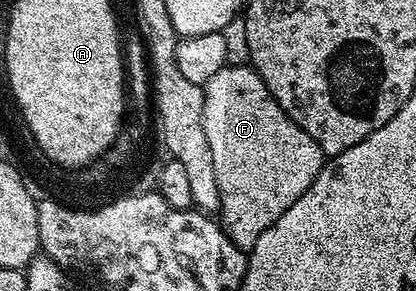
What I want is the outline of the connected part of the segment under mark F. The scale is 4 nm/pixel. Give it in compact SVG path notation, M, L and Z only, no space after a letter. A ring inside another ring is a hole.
M245 65L225 66L210 77L204 89L202 126L206 130L206 142L210 142L210 158L214 162L214 178L218 180L220 195L219 223L234 246L250 250L254 242L269 228L314 182L324 167L324 151L281 110L270 90L262 82L255 68Z

